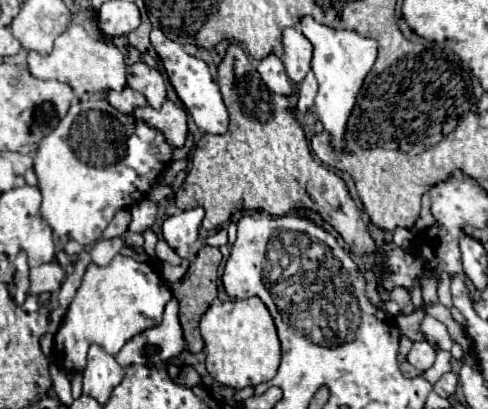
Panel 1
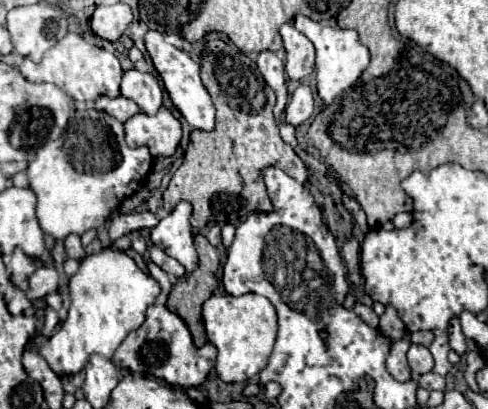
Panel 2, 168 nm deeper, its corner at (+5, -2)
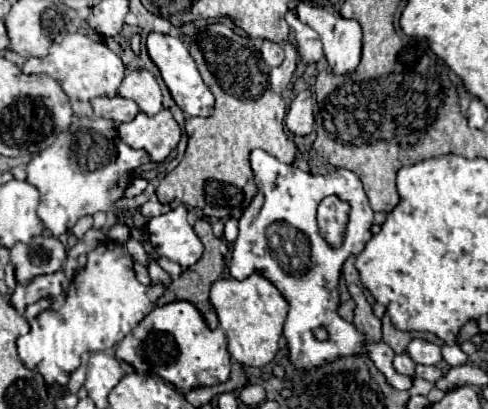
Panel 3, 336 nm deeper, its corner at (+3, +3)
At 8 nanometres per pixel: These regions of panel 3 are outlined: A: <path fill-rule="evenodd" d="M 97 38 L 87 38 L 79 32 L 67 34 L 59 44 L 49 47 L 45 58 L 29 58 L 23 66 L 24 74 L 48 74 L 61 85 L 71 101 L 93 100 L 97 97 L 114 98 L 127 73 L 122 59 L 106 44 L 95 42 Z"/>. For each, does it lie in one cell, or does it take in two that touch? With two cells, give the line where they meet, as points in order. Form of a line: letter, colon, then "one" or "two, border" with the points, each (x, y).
A: one

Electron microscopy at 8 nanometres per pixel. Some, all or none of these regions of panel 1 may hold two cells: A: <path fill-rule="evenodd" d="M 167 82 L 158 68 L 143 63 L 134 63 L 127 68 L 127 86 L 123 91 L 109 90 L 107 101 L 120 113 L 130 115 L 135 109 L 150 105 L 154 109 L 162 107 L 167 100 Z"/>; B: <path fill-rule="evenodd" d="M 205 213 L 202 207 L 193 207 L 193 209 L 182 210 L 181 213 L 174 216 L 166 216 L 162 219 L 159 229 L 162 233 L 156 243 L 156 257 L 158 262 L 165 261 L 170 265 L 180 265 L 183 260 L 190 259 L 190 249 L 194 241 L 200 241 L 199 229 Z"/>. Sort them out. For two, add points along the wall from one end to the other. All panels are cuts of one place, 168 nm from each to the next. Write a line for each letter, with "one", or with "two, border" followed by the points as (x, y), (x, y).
A: two, border (127, 86), (137, 90), (147, 103)
B: two, border (160, 236), (171, 248), (182, 260)

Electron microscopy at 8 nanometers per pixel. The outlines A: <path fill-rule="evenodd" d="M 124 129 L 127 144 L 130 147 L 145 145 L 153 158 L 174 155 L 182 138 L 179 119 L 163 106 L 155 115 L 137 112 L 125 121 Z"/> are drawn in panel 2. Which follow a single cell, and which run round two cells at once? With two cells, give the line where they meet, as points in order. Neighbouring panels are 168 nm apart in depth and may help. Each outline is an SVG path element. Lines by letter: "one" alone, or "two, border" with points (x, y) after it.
A: one

